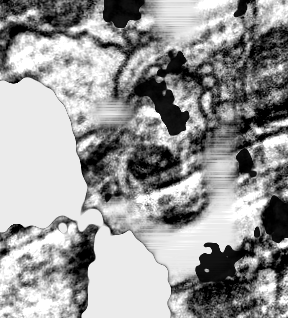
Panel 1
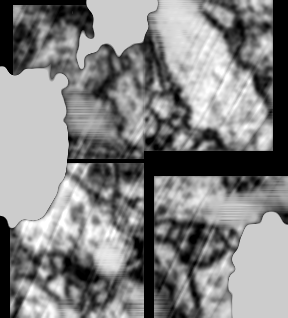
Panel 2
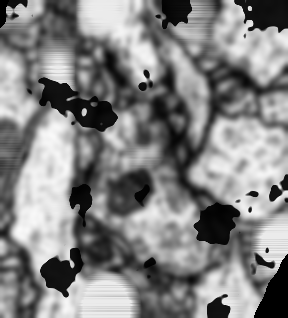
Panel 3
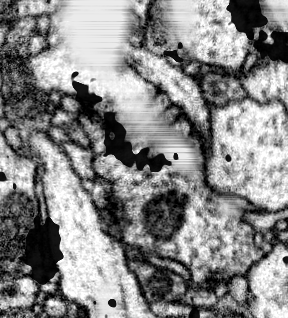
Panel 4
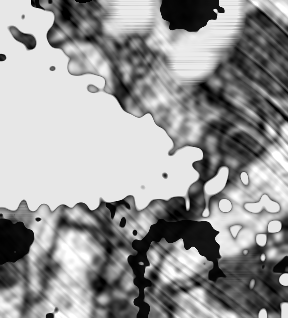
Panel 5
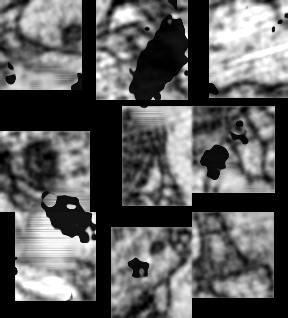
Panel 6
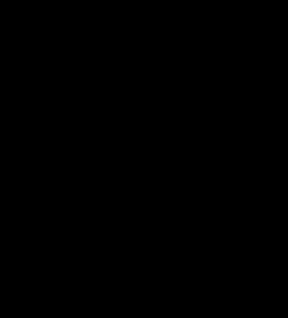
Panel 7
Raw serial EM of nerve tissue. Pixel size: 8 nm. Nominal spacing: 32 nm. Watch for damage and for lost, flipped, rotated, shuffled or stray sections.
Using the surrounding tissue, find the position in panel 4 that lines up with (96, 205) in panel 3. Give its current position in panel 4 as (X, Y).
(140, 236)

